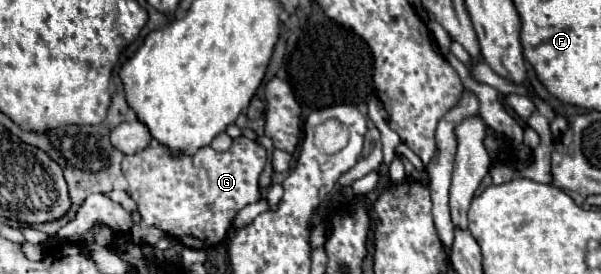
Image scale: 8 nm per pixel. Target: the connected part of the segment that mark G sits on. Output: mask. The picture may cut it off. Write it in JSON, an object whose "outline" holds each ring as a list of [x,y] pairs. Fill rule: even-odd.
{"outline":[[[241,135],[233,139],[231,149],[223,153],[203,147],[193,157],[171,157],[165,147],[151,141],[141,153],[123,157],[121,167],[129,187],[133,187],[133,197],[139,203],[139,213],[145,225],[163,229],[185,247],[207,249],[227,239],[239,209],[261,199],[257,181],[265,161],[265,149]],[[147,151],[153,151],[149,161]]]}

